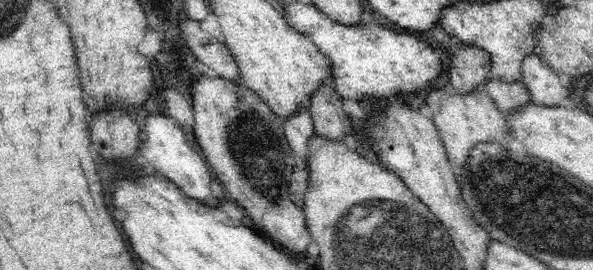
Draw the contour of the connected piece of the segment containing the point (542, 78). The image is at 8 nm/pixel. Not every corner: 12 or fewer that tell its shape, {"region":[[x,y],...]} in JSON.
{"region":[[536,54],[525,57],[521,77],[537,105],[569,105],[565,78]]}

